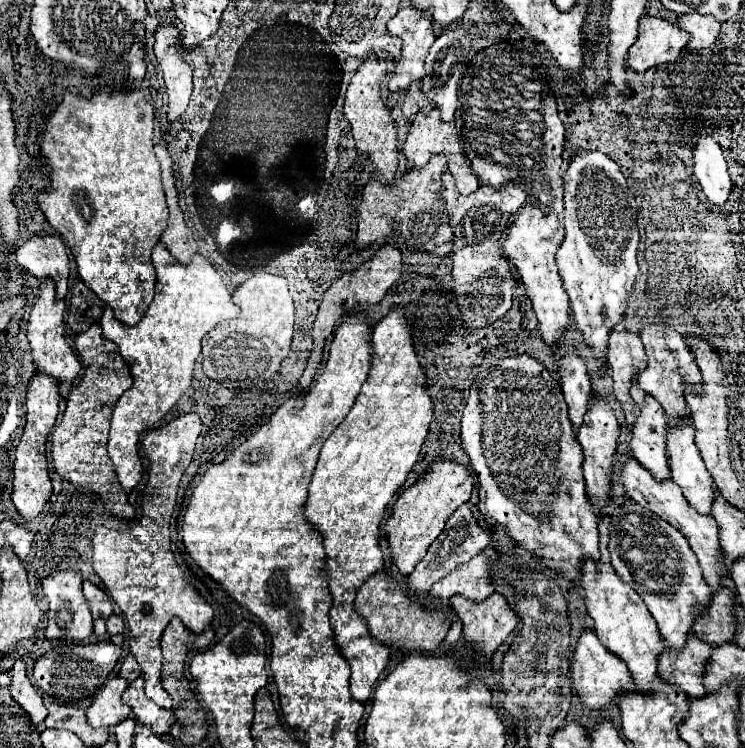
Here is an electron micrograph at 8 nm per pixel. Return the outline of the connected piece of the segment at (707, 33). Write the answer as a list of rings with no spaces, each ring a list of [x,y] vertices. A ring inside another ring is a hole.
[[[691,13],[691,15],[681,15],[677,21],[677,27],[691,33],[691,41],[687,43],[689,51],[695,49],[705,49],[711,47],[719,35],[719,21],[711,15],[699,15],[699,13]]]

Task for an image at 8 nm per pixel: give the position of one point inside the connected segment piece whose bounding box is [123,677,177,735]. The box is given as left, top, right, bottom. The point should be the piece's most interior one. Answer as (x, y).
(159, 720)

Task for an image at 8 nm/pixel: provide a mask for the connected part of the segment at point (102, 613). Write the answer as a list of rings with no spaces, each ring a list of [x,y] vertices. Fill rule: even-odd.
[[[83,581],[83,595],[85,595],[87,605],[91,609],[91,615],[95,619],[99,619],[99,617],[103,617],[103,619],[111,617],[113,605],[111,605],[111,599],[105,595],[105,591],[101,591],[99,587],[95,587],[89,581]]]

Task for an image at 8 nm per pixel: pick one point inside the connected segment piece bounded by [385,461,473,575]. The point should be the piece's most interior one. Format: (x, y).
(417, 518)

